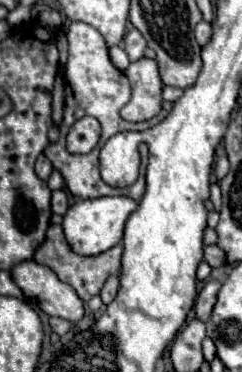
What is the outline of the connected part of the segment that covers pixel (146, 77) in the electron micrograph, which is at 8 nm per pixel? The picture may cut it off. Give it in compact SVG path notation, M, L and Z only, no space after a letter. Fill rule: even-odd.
M139 58L129 64L125 76L131 82L131 100L121 108L121 118L129 122L143 122L161 110L161 78L155 60Z

